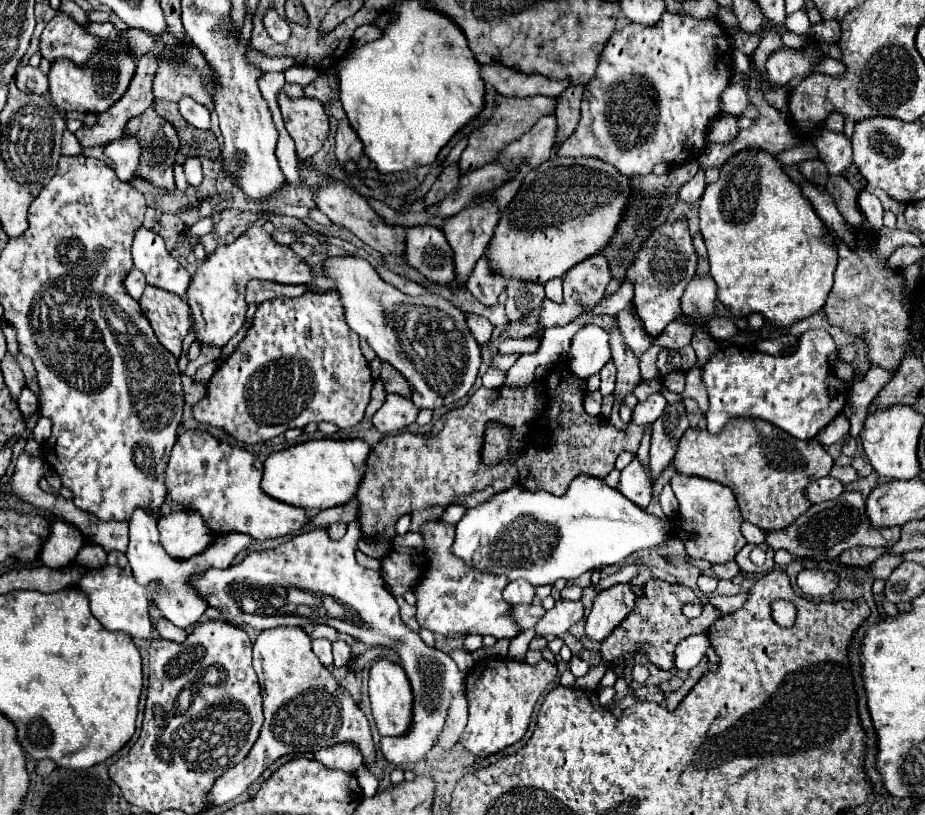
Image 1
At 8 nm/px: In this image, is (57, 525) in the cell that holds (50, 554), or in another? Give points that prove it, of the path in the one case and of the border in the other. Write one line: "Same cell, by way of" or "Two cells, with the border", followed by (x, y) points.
Same cell, by way of (53, 541)

